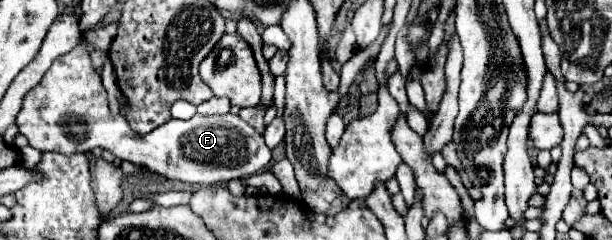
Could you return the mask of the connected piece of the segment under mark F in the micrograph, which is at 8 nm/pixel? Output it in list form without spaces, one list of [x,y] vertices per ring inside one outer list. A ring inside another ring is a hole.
[[[115,22],[85,32],[73,52],[59,56],[45,72],[43,80],[27,92],[17,116],[17,126],[29,140],[29,146],[39,152],[61,152],[63,156],[103,148],[119,160],[145,166],[169,180],[181,180],[193,186],[227,184],[233,178],[251,176],[269,166],[271,150],[265,146],[263,136],[231,112],[225,116],[195,114],[191,120],[169,120],[145,136],[133,134],[125,116],[111,114],[101,74],[97,74],[91,64],[91,50],[107,52],[115,32]]]

